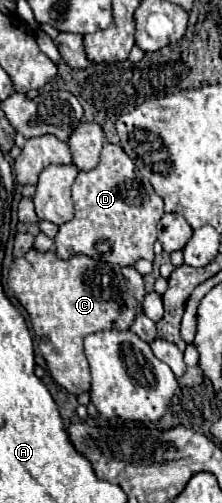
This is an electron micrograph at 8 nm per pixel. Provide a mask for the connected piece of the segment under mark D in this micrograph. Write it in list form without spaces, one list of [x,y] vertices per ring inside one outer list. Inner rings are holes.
[[[105,144],[97,168],[79,172],[73,184],[73,202],[73,220],[61,224],[55,236],[59,258],[69,260],[75,254],[85,254],[93,260],[119,266],[133,266],[141,258],[153,262],[157,222],[165,214],[163,200],[121,146]]]

